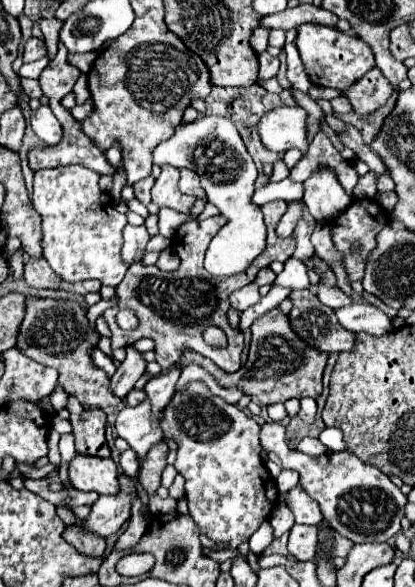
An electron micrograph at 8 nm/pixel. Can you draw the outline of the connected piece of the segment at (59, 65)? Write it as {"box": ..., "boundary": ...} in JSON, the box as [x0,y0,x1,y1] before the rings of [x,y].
{"box":[41,42,81,104],"boundary":[[[59,42],[57,56],[49,62],[49,66],[41,74],[41,84],[49,84],[49,88],[57,88],[57,104],[61,104],[63,96],[69,94],[81,74],[81,70],[67,62],[67,48]]]}

